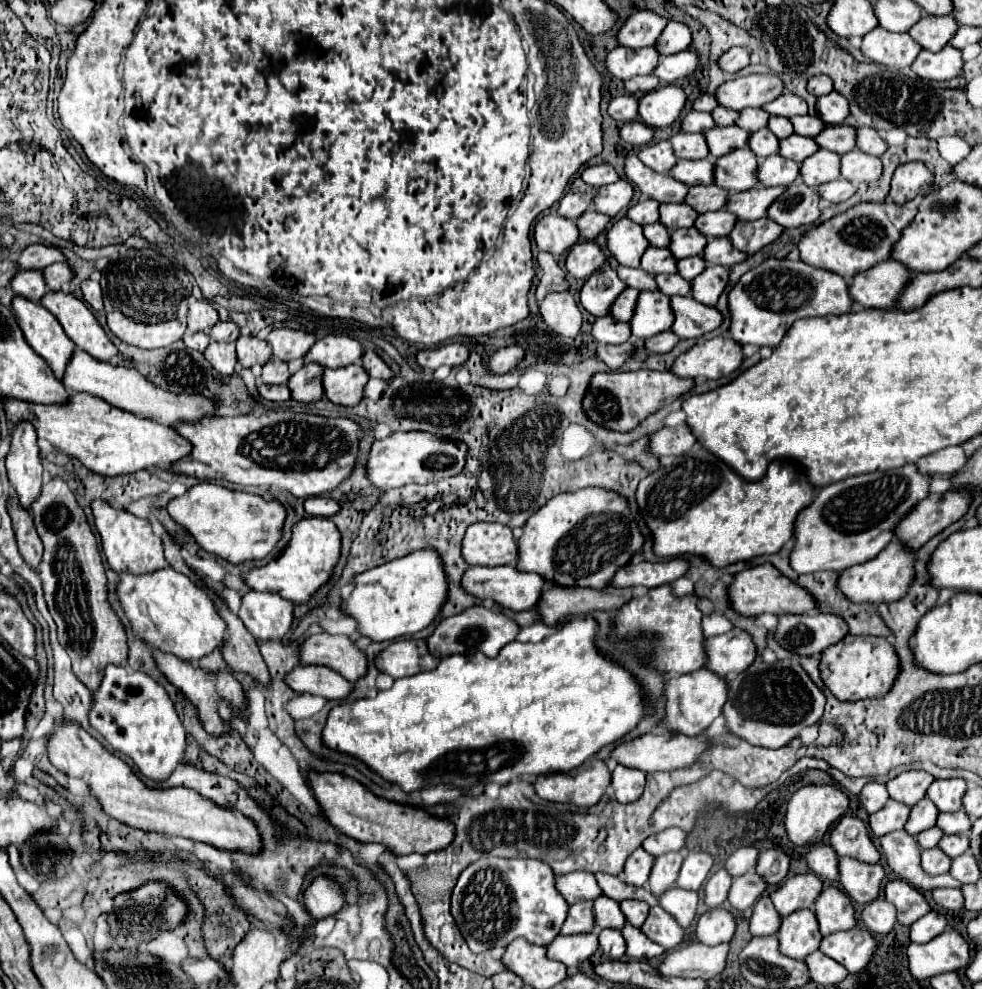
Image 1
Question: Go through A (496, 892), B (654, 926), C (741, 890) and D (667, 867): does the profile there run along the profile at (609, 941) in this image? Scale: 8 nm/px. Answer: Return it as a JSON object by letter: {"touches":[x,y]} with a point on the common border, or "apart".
{"A":"apart","B":"apart","C":"apart","D":"apart"}

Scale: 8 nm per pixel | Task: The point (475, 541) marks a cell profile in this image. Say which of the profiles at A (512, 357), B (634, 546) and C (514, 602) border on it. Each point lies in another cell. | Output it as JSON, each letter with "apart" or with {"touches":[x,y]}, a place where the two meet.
{"A":"apart","B":{"touches":[518,553]},"C":{"touches":[493,566]}}

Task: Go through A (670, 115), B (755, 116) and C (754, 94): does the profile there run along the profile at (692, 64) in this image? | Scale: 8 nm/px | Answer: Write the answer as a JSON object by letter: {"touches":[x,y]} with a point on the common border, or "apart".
{"A":{"touches":[668,83]},"B":"apart","C":"apart"}

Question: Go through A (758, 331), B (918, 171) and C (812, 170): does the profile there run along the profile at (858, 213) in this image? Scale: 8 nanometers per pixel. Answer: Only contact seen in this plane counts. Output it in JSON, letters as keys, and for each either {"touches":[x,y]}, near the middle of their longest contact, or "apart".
{"A":{"touches":[824,269]},"B":{"touches":[904,203]},"C":"apart"}

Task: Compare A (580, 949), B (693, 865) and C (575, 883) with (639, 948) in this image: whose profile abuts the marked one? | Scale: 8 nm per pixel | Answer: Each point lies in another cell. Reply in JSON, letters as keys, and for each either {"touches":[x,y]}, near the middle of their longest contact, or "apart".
{"A":"apart","B":"apart","C":"apart"}

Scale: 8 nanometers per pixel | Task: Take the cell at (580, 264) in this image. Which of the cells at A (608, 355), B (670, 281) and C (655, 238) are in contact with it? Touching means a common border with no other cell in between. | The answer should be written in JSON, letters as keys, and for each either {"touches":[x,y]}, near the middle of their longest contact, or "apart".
{"A":"apart","B":"apart","C":"apart"}

